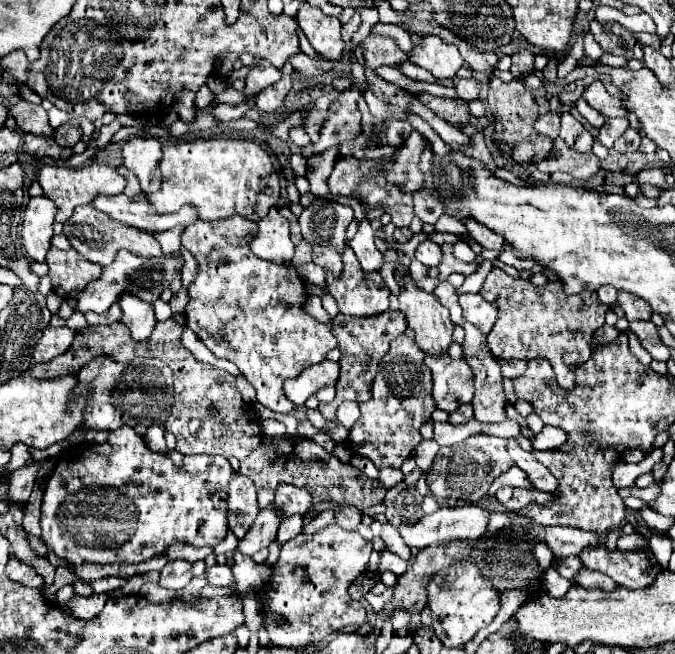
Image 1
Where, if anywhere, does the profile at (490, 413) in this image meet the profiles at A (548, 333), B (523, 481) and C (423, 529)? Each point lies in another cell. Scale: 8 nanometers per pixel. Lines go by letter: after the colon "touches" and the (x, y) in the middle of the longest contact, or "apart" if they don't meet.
A: touches (489, 349)
B: apart
C: apart

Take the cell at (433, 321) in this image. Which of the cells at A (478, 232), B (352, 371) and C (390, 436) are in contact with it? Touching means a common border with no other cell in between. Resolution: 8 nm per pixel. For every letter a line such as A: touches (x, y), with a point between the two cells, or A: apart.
A: apart
B: touches (404, 316)
C: touches (419, 346)

